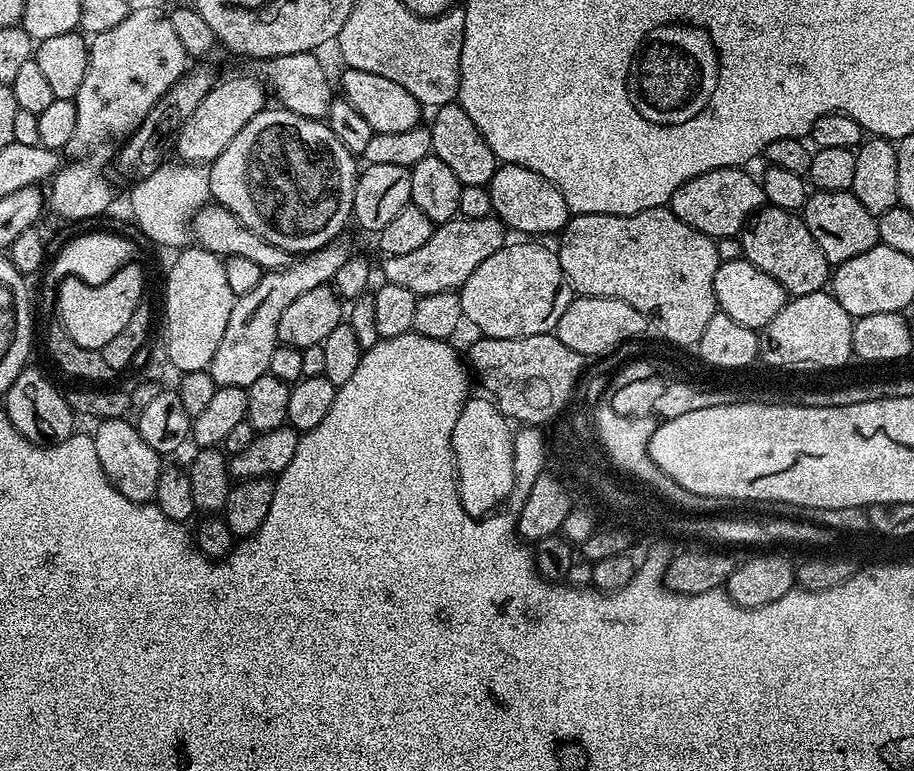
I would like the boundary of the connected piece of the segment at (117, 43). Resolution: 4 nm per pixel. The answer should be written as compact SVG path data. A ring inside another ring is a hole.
M133 7L129 11L128 16L118 26L114 26L111 30L102 30L102 34L92 36L88 45L86 78L82 78L82 86L78 86L78 94L75 99L76 109L78 110L78 126L74 126L74 138L70 145L71 151L92 152L99 144L106 143L108 136L113 136L116 142L123 141L125 138L131 136L146 118L146 114L150 114L150 110L158 102L158 98L162 98L162 94L166 94L166 90L170 90L170 86L174 86L174 82L178 82L178 78L184 75L189 64L190 57L186 54L186 50L182 50L182 41L178 38L178 34L174 34L174 26L169 22L167 15L163 11L160 13L155 12L152 8Z

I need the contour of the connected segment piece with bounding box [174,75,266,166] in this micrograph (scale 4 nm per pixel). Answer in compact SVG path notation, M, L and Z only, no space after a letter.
M255 75L253 76L232 76L229 80L221 79L210 90L210 94L202 98L198 110L194 110L190 118L186 118L186 122L176 133L174 152L180 155L177 157L181 161L201 166L211 165L212 161L218 158L218 154L222 154L222 150L226 150L226 146L234 142L234 134L238 134L238 130L242 130L242 126L246 126L250 118L264 111L266 88Z

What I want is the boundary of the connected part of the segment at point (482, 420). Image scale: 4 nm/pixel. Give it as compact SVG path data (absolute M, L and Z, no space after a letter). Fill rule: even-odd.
M469 397L459 412L454 434L451 436L459 482L459 500L462 508L476 519L491 515L511 497L516 473L515 435L511 421L494 400L481 397Z

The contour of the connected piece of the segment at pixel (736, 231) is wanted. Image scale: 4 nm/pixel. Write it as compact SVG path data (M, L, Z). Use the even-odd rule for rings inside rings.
M743 167L719 168L706 174L698 174L698 178L690 178L674 190L670 207L672 213L686 226L694 226L702 234L721 240L727 236L739 237L744 223L760 208L765 207L764 186Z

